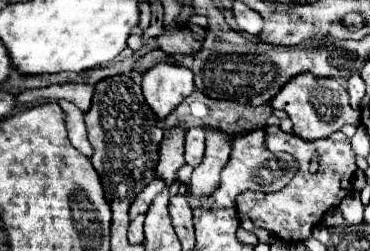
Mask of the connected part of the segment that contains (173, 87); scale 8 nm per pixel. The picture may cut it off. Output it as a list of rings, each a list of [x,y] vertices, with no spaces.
[[[161,62],[143,74],[143,96],[159,120],[173,112],[193,90],[193,72],[177,62]]]

